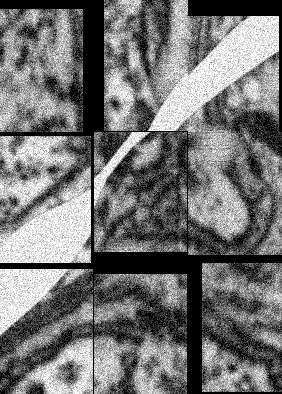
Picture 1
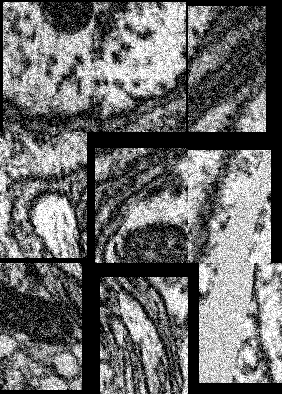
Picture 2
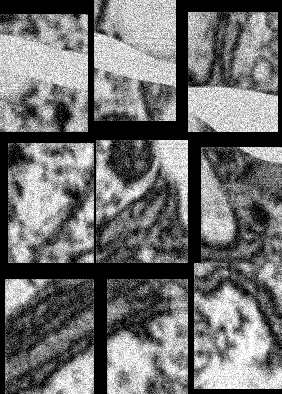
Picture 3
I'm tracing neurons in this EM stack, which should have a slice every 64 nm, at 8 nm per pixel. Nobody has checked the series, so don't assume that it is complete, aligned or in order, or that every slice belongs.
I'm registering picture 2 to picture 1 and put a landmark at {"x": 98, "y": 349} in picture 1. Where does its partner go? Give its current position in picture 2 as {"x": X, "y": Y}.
{"x": 136, "y": 83}

